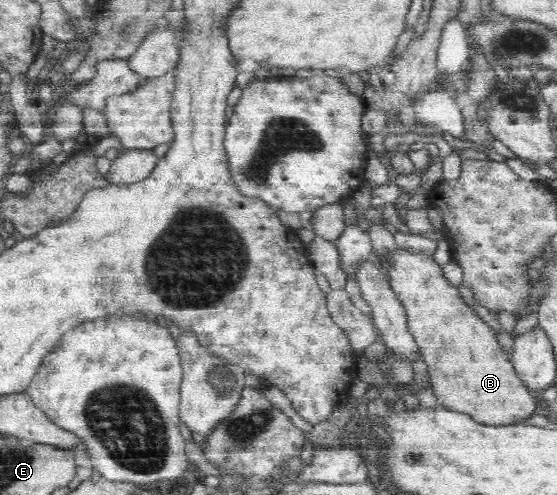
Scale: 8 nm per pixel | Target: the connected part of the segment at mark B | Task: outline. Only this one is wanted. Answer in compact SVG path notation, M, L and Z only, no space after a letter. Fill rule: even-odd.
M397 248L386 259L385 271L388 284L397 293L397 299L403 303L409 332L419 347L420 358L425 361L434 395L438 406L468 414L474 422L488 426L502 426L519 423L535 413L536 396L528 389L497 342L492 328L467 306L458 288L451 285L443 275L441 266L433 257L413 254L408 250Z

